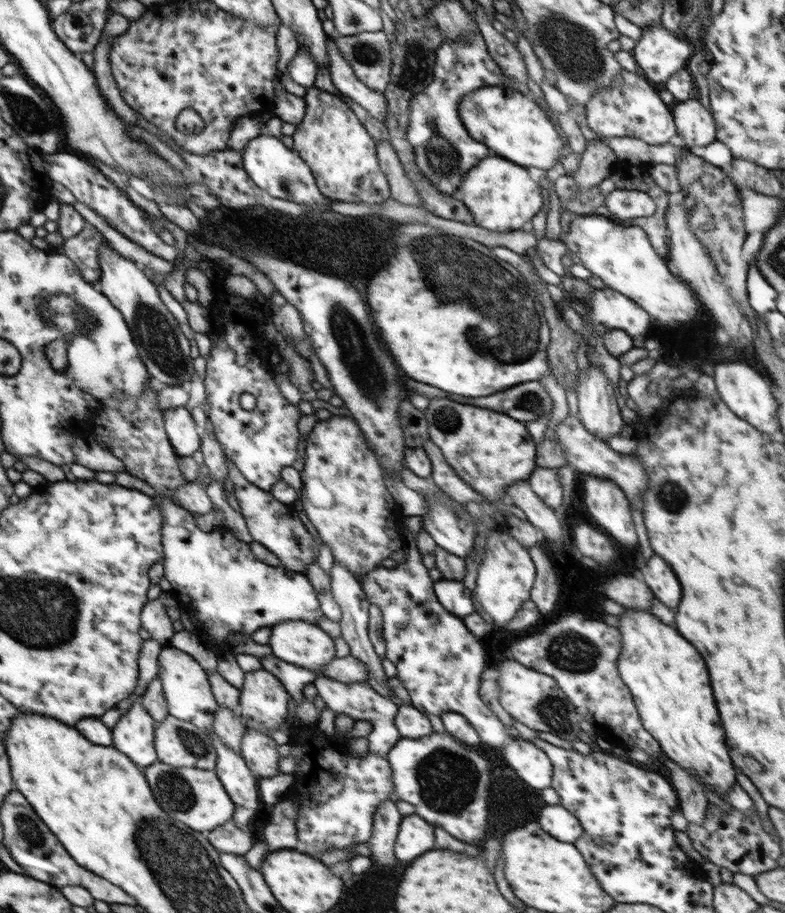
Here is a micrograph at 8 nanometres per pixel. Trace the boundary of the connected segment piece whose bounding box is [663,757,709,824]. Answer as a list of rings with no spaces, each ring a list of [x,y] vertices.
[[[664,757],[663,765],[670,770],[667,775],[679,798],[679,810],[688,823],[700,824],[706,820],[709,805],[705,790],[695,776],[679,764]]]

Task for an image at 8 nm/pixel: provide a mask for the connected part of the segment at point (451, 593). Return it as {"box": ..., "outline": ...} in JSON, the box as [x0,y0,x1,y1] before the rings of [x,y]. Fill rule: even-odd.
{"box":[433,578,476,618],"outline":[[[441,578],[434,582],[433,587],[440,604],[448,612],[461,618],[476,612],[476,601],[474,598],[470,598],[474,591],[464,586],[462,581]]]}

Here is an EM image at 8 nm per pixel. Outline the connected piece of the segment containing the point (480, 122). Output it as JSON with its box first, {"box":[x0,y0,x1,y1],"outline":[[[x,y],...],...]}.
{"box":[459,87,564,173],"outline":[[[482,87],[462,96],[459,102],[460,120],[468,134],[482,142],[498,156],[522,167],[535,166],[552,173],[564,143],[556,126],[548,119],[544,109],[519,90],[511,87]]]}

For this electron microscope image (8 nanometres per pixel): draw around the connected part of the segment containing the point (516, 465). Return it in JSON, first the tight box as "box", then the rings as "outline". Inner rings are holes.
{"box":[426,400,538,500],"outline":[[[432,400],[426,410],[426,420],[428,420],[430,439],[436,446],[440,446],[448,464],[456,470],[460,479],[468,482],[468,485],[479,492],[485,500],[502,500],[507,495],[505,488],[518,480],[528,481],[532,471],[538,467],[535,464],[537,443],[532,440],[532,436],[522,422],[518,422],[506,414],[486,410],[486,408],[458,404],[452,400]]]}

